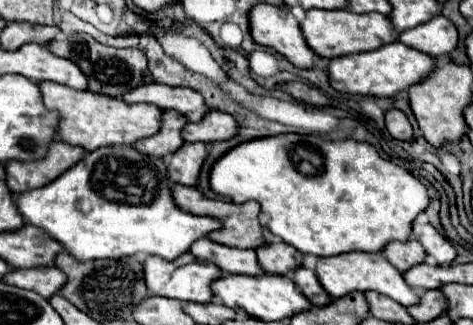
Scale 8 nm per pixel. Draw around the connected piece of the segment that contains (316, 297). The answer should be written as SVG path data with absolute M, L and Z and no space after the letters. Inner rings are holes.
M298 267L294 273L292 273L292 281L296 283L296 287L308 297L308 301L312 305L326 305L330 299L330 295L322 289L318 277L314 271L306 269L306 267Z

